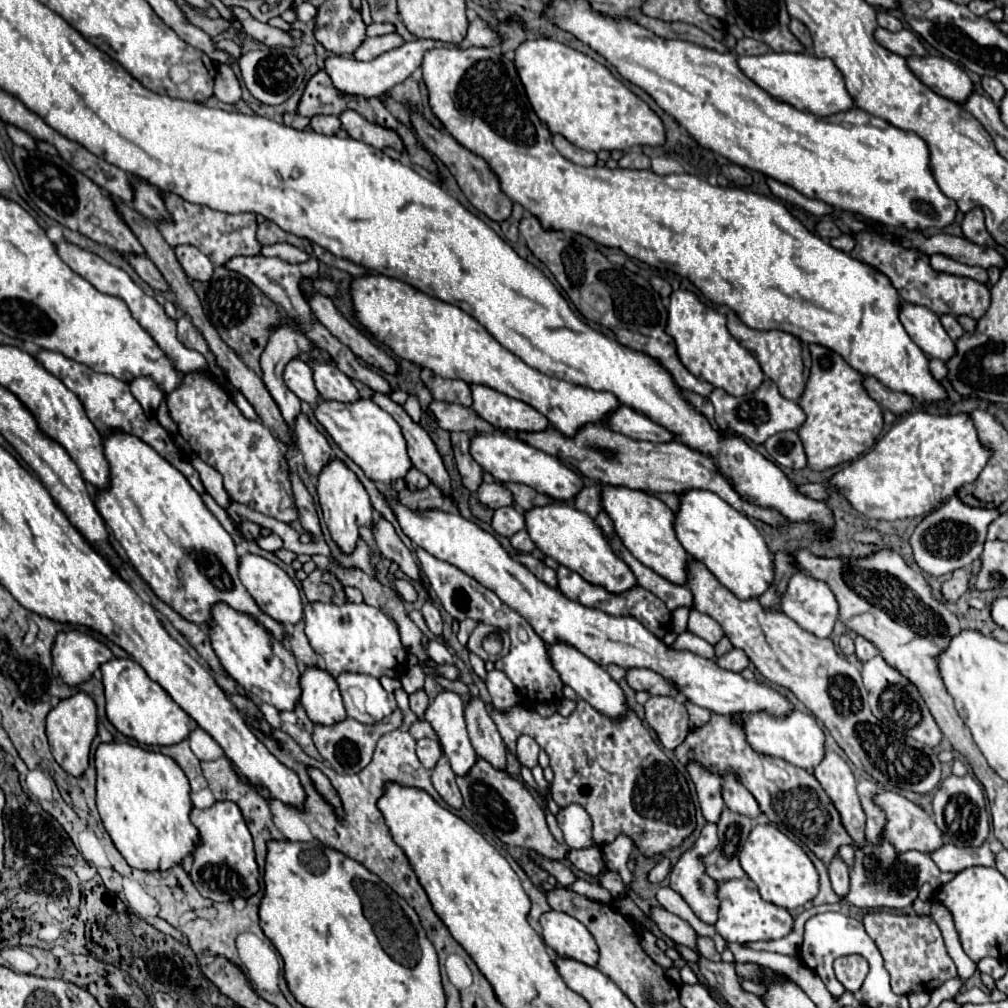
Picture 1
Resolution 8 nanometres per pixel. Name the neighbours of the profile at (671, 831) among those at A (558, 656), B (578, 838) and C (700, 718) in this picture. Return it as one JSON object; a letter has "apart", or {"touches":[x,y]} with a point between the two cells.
{"A":{"touches":[601,711]},"B":{"touches":[588,815]},"C":"apart"}

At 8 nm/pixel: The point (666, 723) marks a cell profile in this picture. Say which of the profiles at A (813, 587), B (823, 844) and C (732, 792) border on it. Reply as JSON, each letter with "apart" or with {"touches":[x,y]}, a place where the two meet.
{"A":"apart","B":{"touches":[683,741]},"C":"apart"}

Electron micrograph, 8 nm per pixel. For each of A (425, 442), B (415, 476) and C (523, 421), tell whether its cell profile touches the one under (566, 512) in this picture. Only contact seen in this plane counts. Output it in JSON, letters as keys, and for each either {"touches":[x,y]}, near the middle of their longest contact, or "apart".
{"A":"apart","B":"apart","C":"apart"}

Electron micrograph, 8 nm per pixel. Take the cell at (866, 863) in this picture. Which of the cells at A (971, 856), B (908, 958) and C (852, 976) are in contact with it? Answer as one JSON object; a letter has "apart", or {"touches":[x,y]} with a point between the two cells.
{"A":{"touches":[935,864]},"B":{"touches":[887,909]},"C":"apart"}

